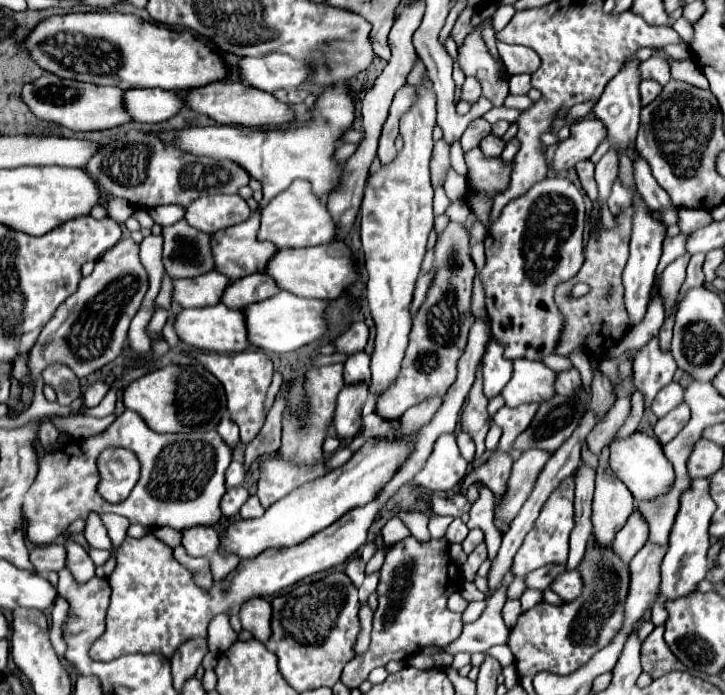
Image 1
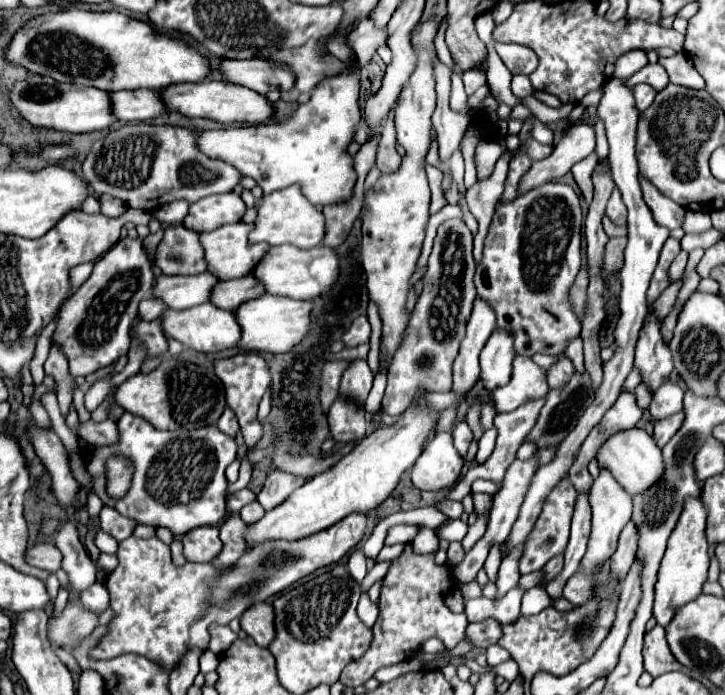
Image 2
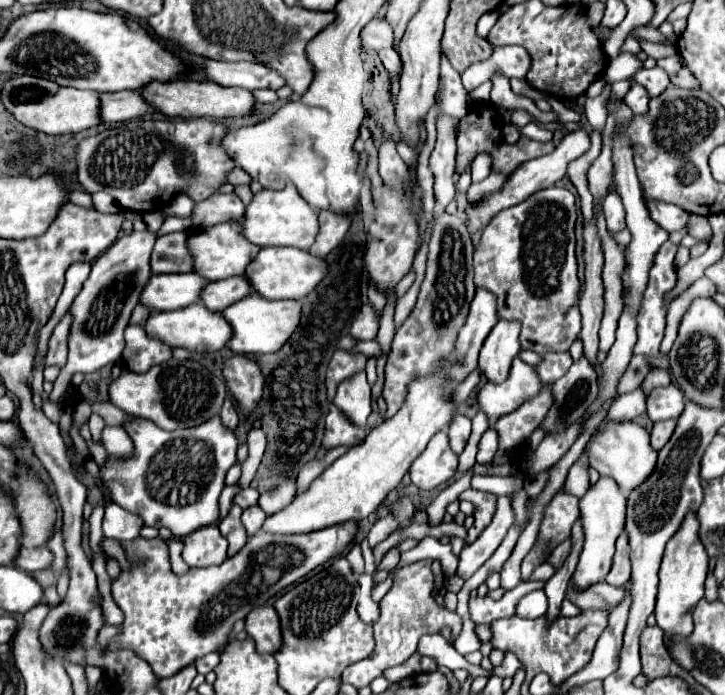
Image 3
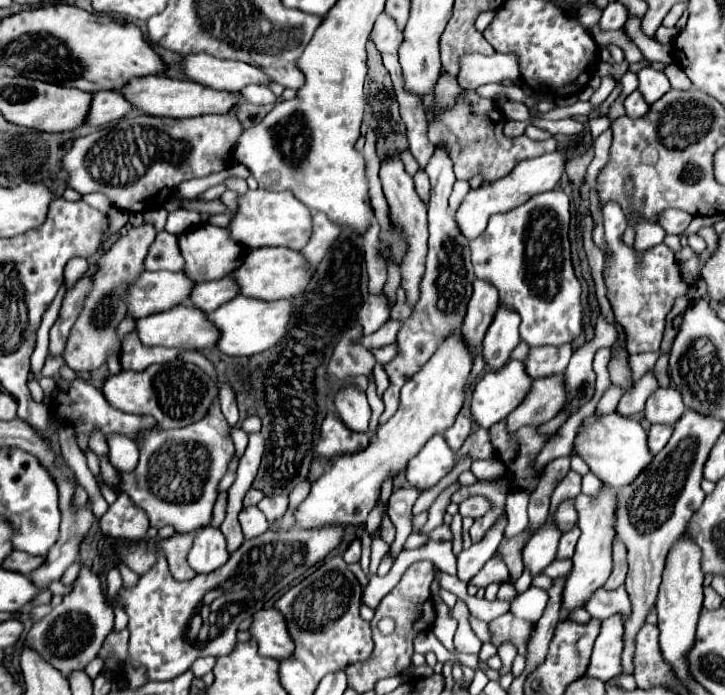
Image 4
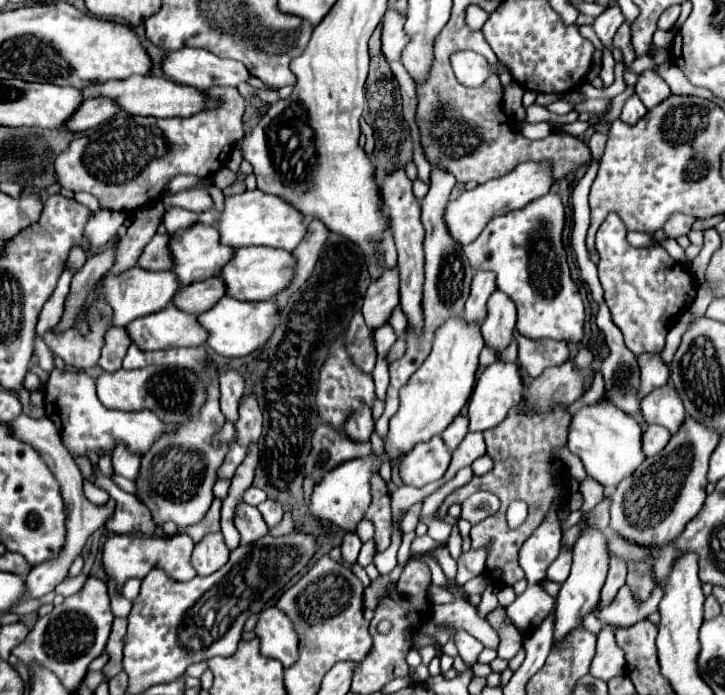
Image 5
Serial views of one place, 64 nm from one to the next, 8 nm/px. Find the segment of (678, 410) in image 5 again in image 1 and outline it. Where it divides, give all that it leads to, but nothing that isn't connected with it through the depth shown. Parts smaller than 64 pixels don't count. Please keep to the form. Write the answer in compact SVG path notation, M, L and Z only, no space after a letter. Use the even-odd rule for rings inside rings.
M670 382L668 386L664 386L660 392L658 392L658 396L656 396L656 400L652 400L652 412L658 416L658 418L662 418L662 416L666 416L672 408L676 408L678 404L682 404L682 396L684 396L684 388L680 386L680 384L676 384L676 382Z

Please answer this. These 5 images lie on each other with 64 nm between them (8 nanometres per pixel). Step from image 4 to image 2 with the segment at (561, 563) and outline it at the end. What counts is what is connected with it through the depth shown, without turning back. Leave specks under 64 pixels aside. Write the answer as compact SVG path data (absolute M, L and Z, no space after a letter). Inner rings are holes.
M538 570L538 572L532 572L532 574L522 576L522 578L520 578L520 582L518 582L518 586L520 586L520 588L524 588L524 590L528 590L528 588L532 588L532 586L540 584L540 580L542 580L542 578L544 578L544 572L542 572L542 570Z

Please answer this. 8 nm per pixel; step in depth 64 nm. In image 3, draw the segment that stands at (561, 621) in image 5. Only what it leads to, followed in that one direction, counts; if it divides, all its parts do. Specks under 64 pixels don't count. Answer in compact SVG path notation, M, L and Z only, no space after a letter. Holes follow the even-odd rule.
M600 478L594 488L590 488L580 498L580 522L584 524L584 544L578 556L578 566L572 576L572 588L586 590L588 586L602 582L612 566L614 556L614 542L624 528L624 510L626 510L626 496L620 492L614 480Z

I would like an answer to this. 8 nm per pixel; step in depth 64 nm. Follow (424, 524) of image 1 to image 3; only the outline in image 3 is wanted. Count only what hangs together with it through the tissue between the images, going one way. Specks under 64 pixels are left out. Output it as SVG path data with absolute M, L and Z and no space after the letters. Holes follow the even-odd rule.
M432 536L422 538L416 548L402 552L398 564L400 566L402 564L410 564L422 560L422 558L426 558L426 560L440 560L444 576L454 576L456 574L458 558L452 554L452 546L450 544L442 544L440 540L436 540Z

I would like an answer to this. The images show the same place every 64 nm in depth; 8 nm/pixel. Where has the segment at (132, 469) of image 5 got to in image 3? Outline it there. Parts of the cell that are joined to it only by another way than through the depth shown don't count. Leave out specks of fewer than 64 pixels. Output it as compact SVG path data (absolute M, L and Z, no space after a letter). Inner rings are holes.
M106 426L102 432L102 444L108 450L108 454L112 454L120 460L128 460L128 456L132 456L132 440L124 432L124 428Z

